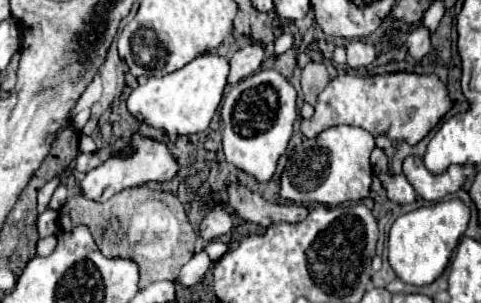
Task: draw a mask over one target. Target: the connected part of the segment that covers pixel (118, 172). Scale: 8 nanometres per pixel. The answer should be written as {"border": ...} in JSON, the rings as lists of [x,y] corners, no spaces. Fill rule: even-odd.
{"border":[[[134,133],[130,147],[132,147],[132,155],[114,155],[108,161],[104,161],[102,165],[98,165],[96,169],[86,173],[86,177],[80,183],[84,197],[94,199],[94,201],[106,201],[122,189],[144,185],[148,181],[172,181],[180,173],[180,163],[170,153],[166,143],[146,137],[142,133]]]}

